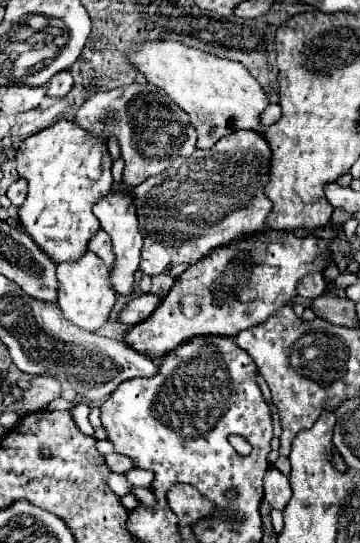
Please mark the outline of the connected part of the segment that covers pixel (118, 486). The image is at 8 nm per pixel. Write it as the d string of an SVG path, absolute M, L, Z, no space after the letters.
M110 473L106 477L106 485L116 493L116 495L128 495L130 493L130 483L126 481L126 477L118 475L118 473Z

